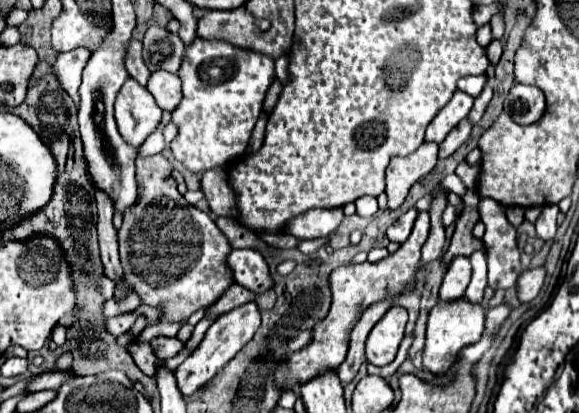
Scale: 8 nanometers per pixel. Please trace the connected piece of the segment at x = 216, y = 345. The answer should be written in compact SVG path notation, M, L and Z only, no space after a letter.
M252 300L252 302L246 302L238 308L234 308L232 312L228 314L222 314L206 332L204 340L200 342L200 346L176 368L174 376L178 380L178 388L184 396L190 396L194 394L200 386L204 386L224 364L228 364L236 352L242 350L242 346L254 336L254 332L258 330L260 326L260 308L258 304Z

